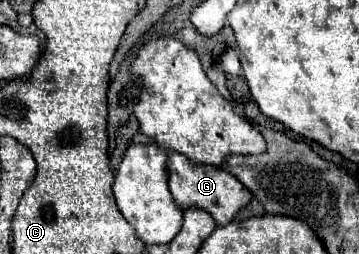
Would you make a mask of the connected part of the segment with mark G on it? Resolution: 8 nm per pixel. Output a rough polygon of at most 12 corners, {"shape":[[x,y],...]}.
{"shape":[[168,152],[168,186],[182,208],[202,208],[218,226],[252,194],[218,166]]}

